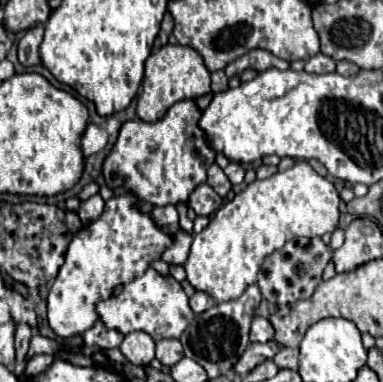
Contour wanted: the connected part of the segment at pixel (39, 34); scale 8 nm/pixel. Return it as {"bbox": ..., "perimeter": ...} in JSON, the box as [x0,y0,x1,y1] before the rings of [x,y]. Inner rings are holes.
{"bbox":[18,23,44,67],"perimeter":[[[38,23],[34,27],[30,27],[26,31],[26,35],[18,41],[18,59],[22,65],[30,67],[30,65],[38,65],[40,63],[40,55],[38,55],[38,47],[42,43],[44,37],[44,25]]]}

